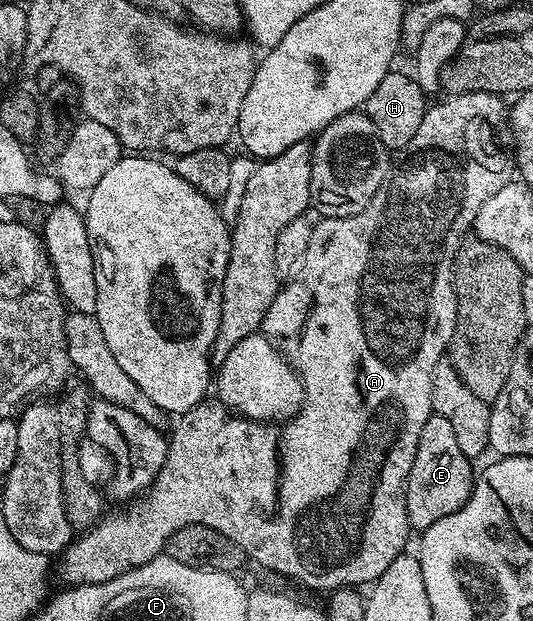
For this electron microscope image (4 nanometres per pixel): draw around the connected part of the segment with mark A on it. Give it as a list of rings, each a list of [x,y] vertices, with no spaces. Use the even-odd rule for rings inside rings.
[[[473,92],[467,94],[452,94],[439,102],[426,107],[426,114],[421,120],[416,134],[398,155],[392,165],[387,178],[381,188],[369,200],[369,204],[361,212],[348,218],[324,218],[315,222],[313,236],[309,236],[309,270],[311,266],[311,298],[307,294],[297,294],[291,285],[284,285],[277,292],[273,304],[269,304],[269,312],[265,312],[265,320],[261,333],[278,347],[284,357],[294,366],[303,384],[303,404],[301,410],[283,429],[283,440],[279,448],[279,438],[274,434],[270,425],[262,422],[252,422],[242,416],[233,416],[222,402],[218,400],[204,400],[197,403],[186,414],[178,415],[175,431],[169,434],[167,444],[167,459],[161,472],[146,491],[144,502],[135,507],[127,506],[124,510],[104,513],[96,526],[84,530],[67,547],[65,553],[58,559],[59,574],[67,581],[68,587],[92,586],[113,580],[130,570],[136,570],[141,564],[149,564],[151,560],[164,553],[169,539],[175,531],[186,526],[208,526],[221,536],[229,536],[233,544],[243,549],[244,555],[251,558],[259,566],[267,570],[276,570],[295,582],[304,582],[311,590],[340,590],[343,586],[363,588],[379,578],[386,568],[397,559],[399,554],[408,549],[407,537],[413,534],[409,524],[409,512],[405,508],[405,488],[409,468],[413,468],[413,456],[419,454],[421,428],[425,428],[425,420],[433,413],[431,408],[431,389],[433,388],[433,368],[444,361],[448,353],[451,337],[455,331],[455,317],[457,316],[457,300],[455,299],[455,254],[465,241],[465,235],[474,227],[477,212],[481,212],[481,204],[489,200],[489,196],[501,192],[505,184],[509,184],[516,177],[517,167],[515,159],[510,153],[503,151],[499,143],[499,129],[504,129],[505,119],[509,110],[504,99],[498,94],[489,92]],[[279,502],[279,524],[273,524]]]

